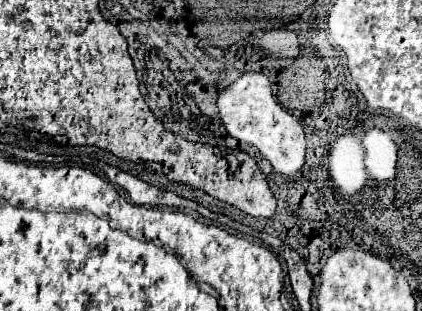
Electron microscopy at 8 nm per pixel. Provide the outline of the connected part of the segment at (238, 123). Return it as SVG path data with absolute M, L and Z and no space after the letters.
M242 74L230 86L218 94L218 116L226 132L238 142L254 146L274 168L284 176L298 176L304 166L306 140L304 128L296 116L288 114L272 96L268 76L264 74Z

